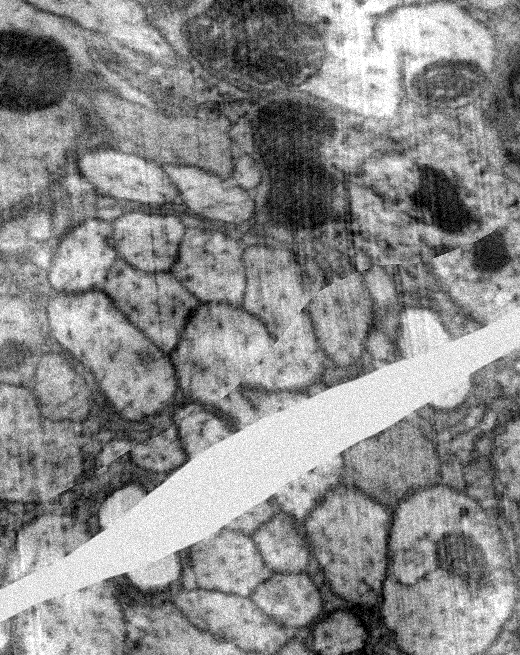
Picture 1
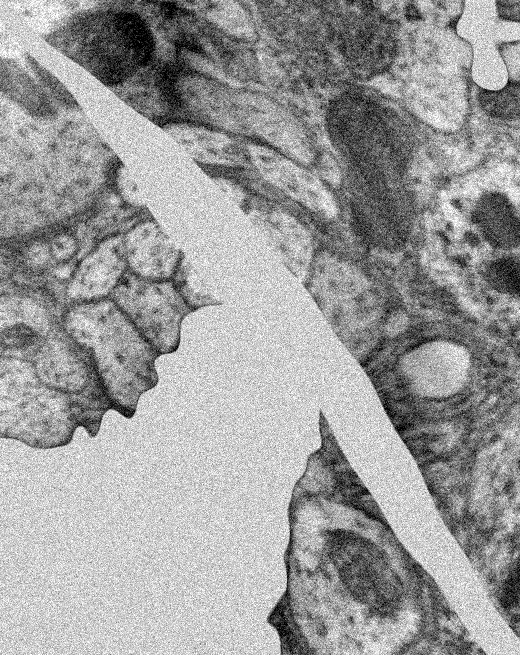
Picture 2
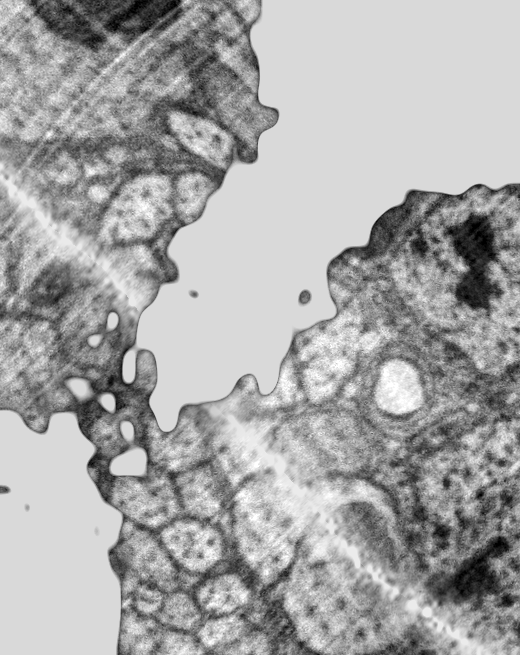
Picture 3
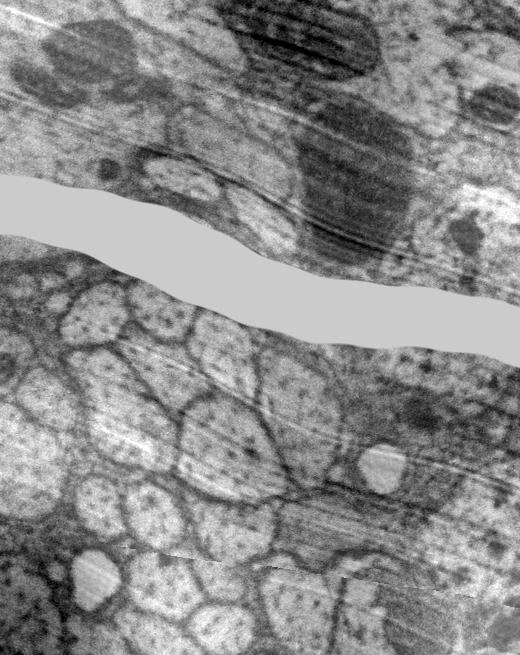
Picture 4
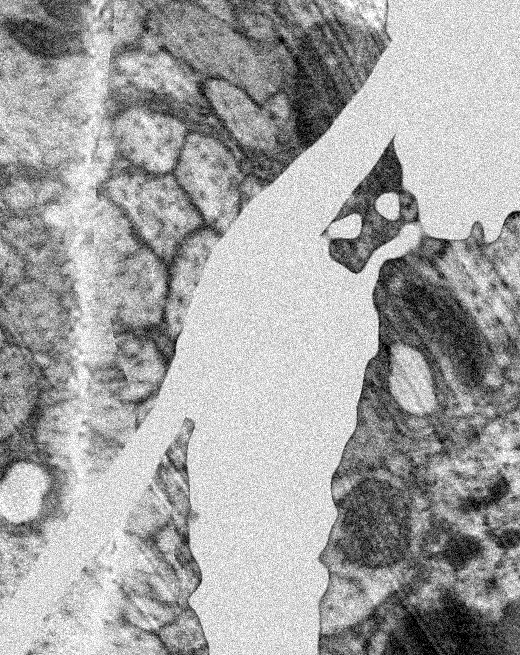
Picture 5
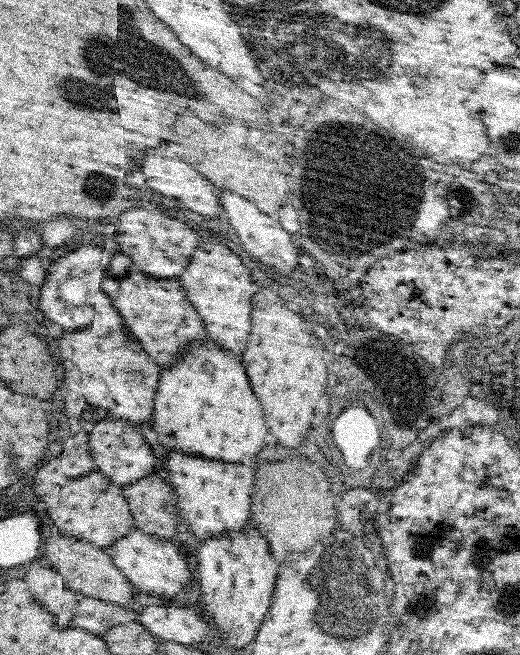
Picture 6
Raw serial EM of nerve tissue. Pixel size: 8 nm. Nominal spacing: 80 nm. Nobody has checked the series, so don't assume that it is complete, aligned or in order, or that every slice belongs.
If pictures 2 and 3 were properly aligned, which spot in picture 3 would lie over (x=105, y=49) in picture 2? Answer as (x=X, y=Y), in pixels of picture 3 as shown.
(x=121, y=0)

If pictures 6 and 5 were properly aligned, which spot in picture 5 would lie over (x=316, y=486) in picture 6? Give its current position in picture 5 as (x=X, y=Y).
(x=367, y=429)

